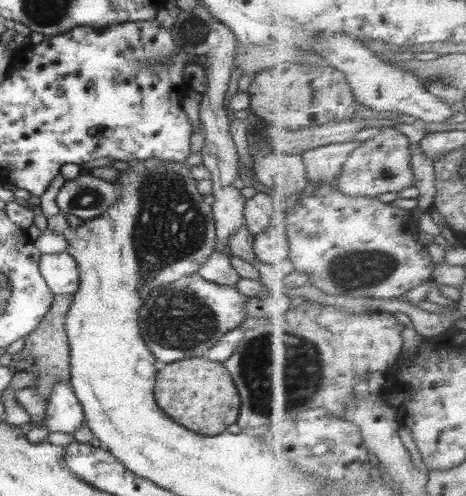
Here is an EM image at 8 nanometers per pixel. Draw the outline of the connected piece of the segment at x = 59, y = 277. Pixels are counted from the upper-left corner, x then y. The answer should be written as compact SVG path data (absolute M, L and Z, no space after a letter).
M66 251L43 254L39 261L39 269L54 294L69 295L79 289L79 266Z

